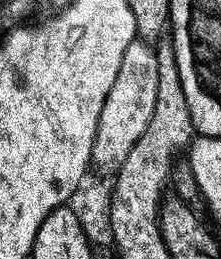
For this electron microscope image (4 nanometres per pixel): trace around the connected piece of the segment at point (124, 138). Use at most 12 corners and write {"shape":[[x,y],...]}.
{"shape":[[128,43],[90,164],[117,173],[156,107],[155,46]]}

